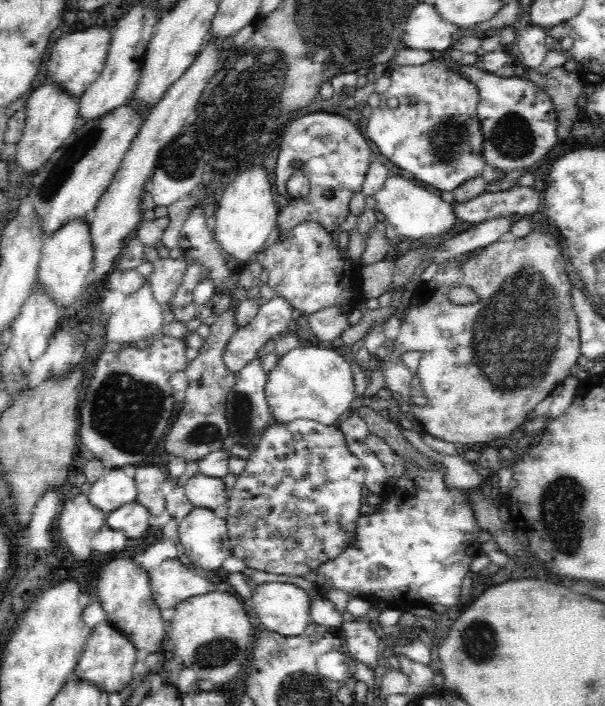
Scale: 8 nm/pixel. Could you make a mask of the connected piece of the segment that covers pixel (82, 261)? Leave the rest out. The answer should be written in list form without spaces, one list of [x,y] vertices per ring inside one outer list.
[[[84,218],[70,220],[49,236],[42,245],[36,283],[61,308],[68,308],[78,296],[83,294],[90,280],[94,251],[89,224]]]

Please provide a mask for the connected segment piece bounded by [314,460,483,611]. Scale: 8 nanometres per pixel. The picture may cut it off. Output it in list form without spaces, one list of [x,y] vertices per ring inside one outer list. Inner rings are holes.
[[[406,460],[402,480],[392,483],[398,494],[382,496],[384,508],[380,512],[362,515],[358,520],[354,546],[348,546],[334,561],[329,561],[317,570],[314,586],[323,596],[326,590],[335,588],[345,590],[352,597],[363,598],[371,605],[385,602],[388,608],[430,605],[442,610],[444,606],[463,606],[461,597],[462,580],[470,571],[470,562],[481,553],[479,534],[483,531],[476,523],[469,502],[459,488],[447,492],[444,486],[444,469],[426,471],[422,467]]]

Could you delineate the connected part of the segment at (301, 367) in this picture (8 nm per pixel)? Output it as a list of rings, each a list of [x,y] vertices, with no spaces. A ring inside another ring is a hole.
[[[299,345],[278,357],[276,366],[267,373],[264,396],[278,425],[302,419],[332,426],[356,398],[350,364],[342,353],[320,345]]]

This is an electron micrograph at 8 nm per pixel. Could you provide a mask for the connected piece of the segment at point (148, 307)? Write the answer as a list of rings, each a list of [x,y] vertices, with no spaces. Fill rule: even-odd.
[[[148,280],[134,294],[127,296],[121,309],[110,316],[106,340],[119,345],[134,345],[140,340],[150,341],[162,328],[163,309],[152,295]]]

